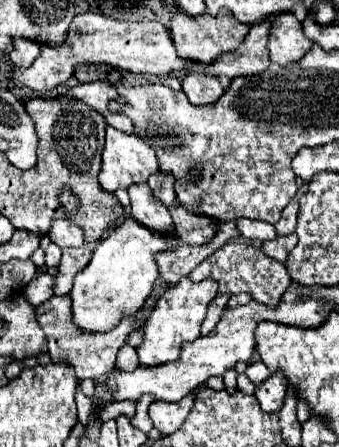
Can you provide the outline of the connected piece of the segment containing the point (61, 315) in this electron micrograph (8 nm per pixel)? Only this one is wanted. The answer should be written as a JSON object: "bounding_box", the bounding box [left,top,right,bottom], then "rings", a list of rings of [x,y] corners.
{"bounding_box":[35,296,149,380],"rings":[[[53,296],[47,302],[43,302],[41,306],[37,306],[35,314],[37,314],[39,326],[43,328],[43,332],[47,336],[47,348],[49,348],[51,360],[57,360],[57,362],[69,360],[71,366],[75,368],[75,374],[79,380],[96,380],[97,377],[103,376],[115,368],[117,352],[121,350],[121,346],[127,344],[129,334],[145,324],[149,310],[141,308],[135,314],[121,318],[121,322],[107,334],[89,334],[85,330],[77,330],[77,324],[73,322],[73,312],[71,312],[71,296]]]}

